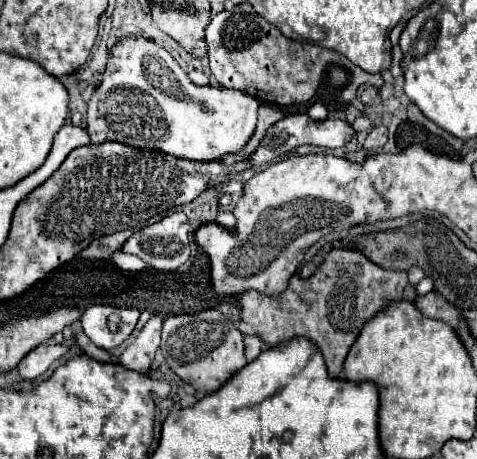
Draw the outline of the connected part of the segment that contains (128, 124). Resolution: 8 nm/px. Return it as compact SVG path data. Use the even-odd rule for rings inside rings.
M121 37L109 49L103 81L87 105L91 143L119 141L193 161L213 161L225 153L237 153L253 135L259 107L257 99L247 93L195 85L169 51L145 37Z

